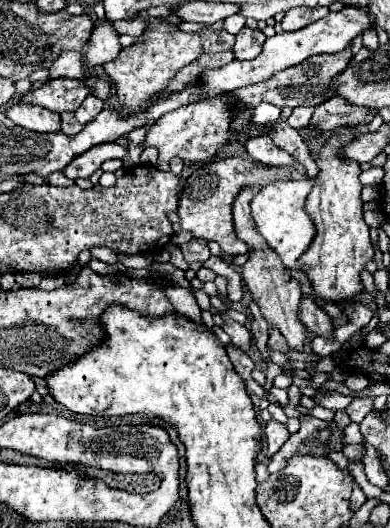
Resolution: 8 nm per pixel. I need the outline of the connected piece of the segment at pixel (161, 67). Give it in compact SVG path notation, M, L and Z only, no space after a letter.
M148 18L146 30L148 32L144 34L142 42L134 42L130 48L120 50L120 54L112 62L104 64L104 72L116 86L120 106L128 114L142 110L152 98L156 98L156 94L164 92L168 80L172 80L172 76L180 68L198 60L202 54L216 50L232 50L234 44L234 36L226 30L206 30L200 34L188 34L178 30L178 26L170 24L164 18Z

